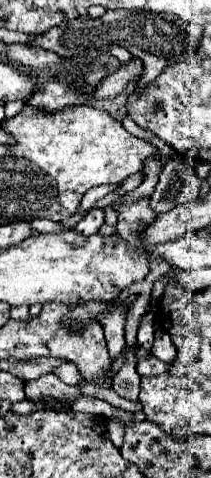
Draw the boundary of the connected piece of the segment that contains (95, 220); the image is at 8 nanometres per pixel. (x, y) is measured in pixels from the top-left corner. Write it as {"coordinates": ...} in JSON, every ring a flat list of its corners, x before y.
{"coordinates":[[93,207,77,225,75,225,75,231,81,233,81,235,91,235,91,233,97,233,99,227,103,225,103,217,105,217,105,209,101,207]]}

